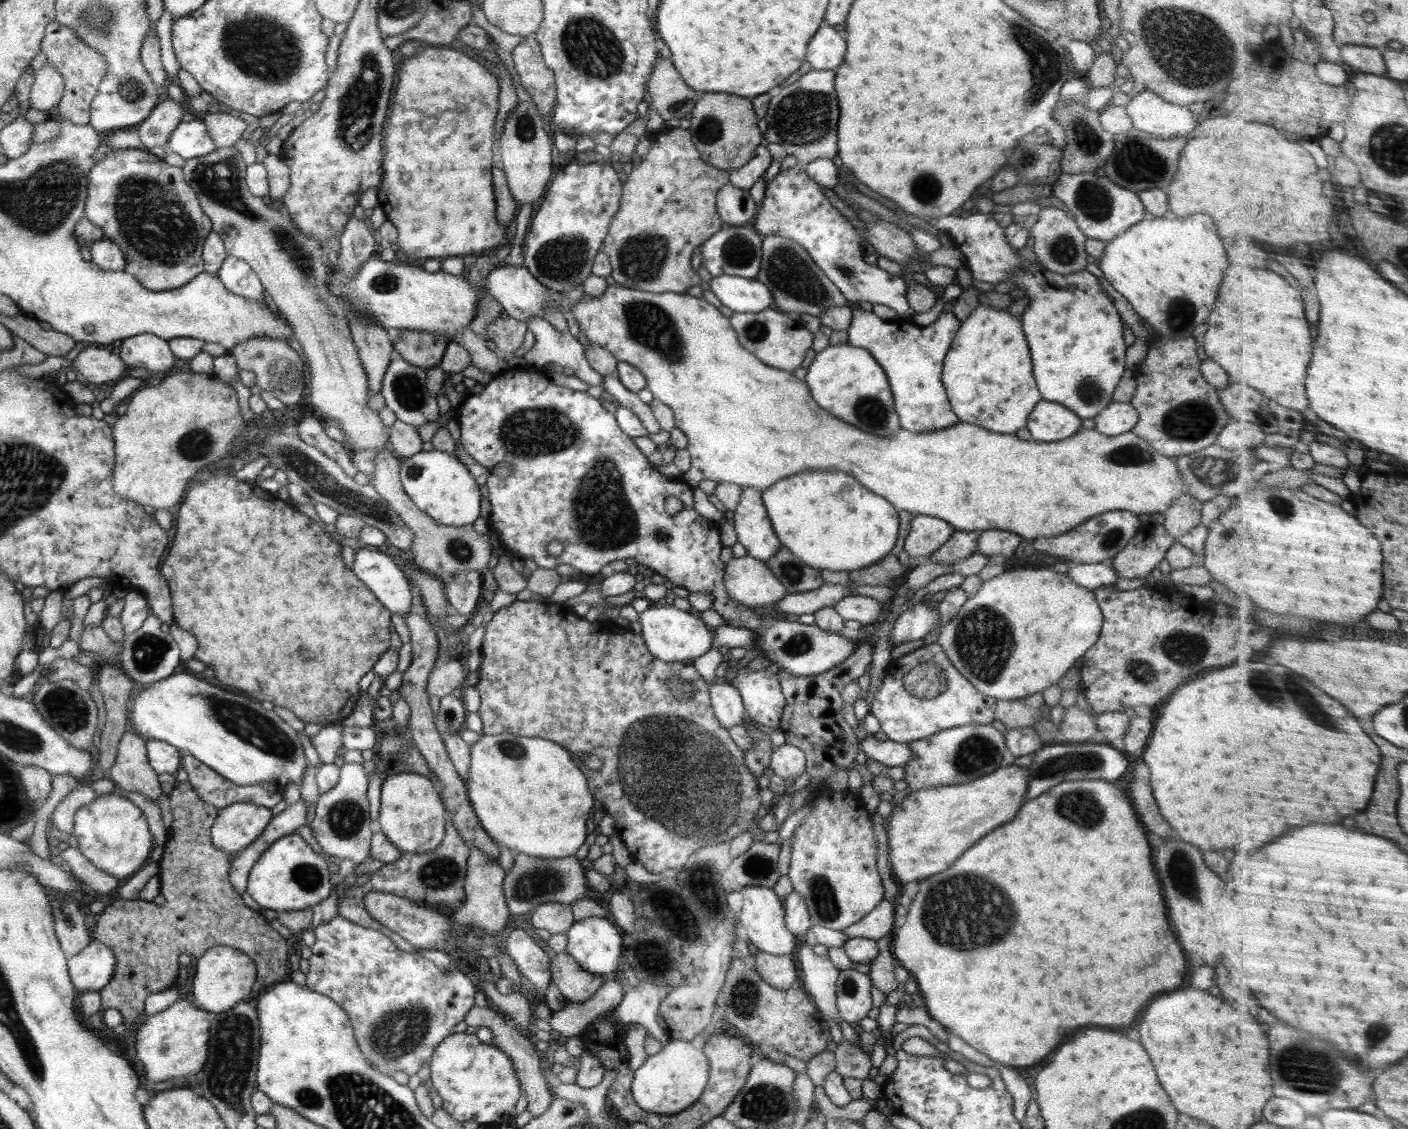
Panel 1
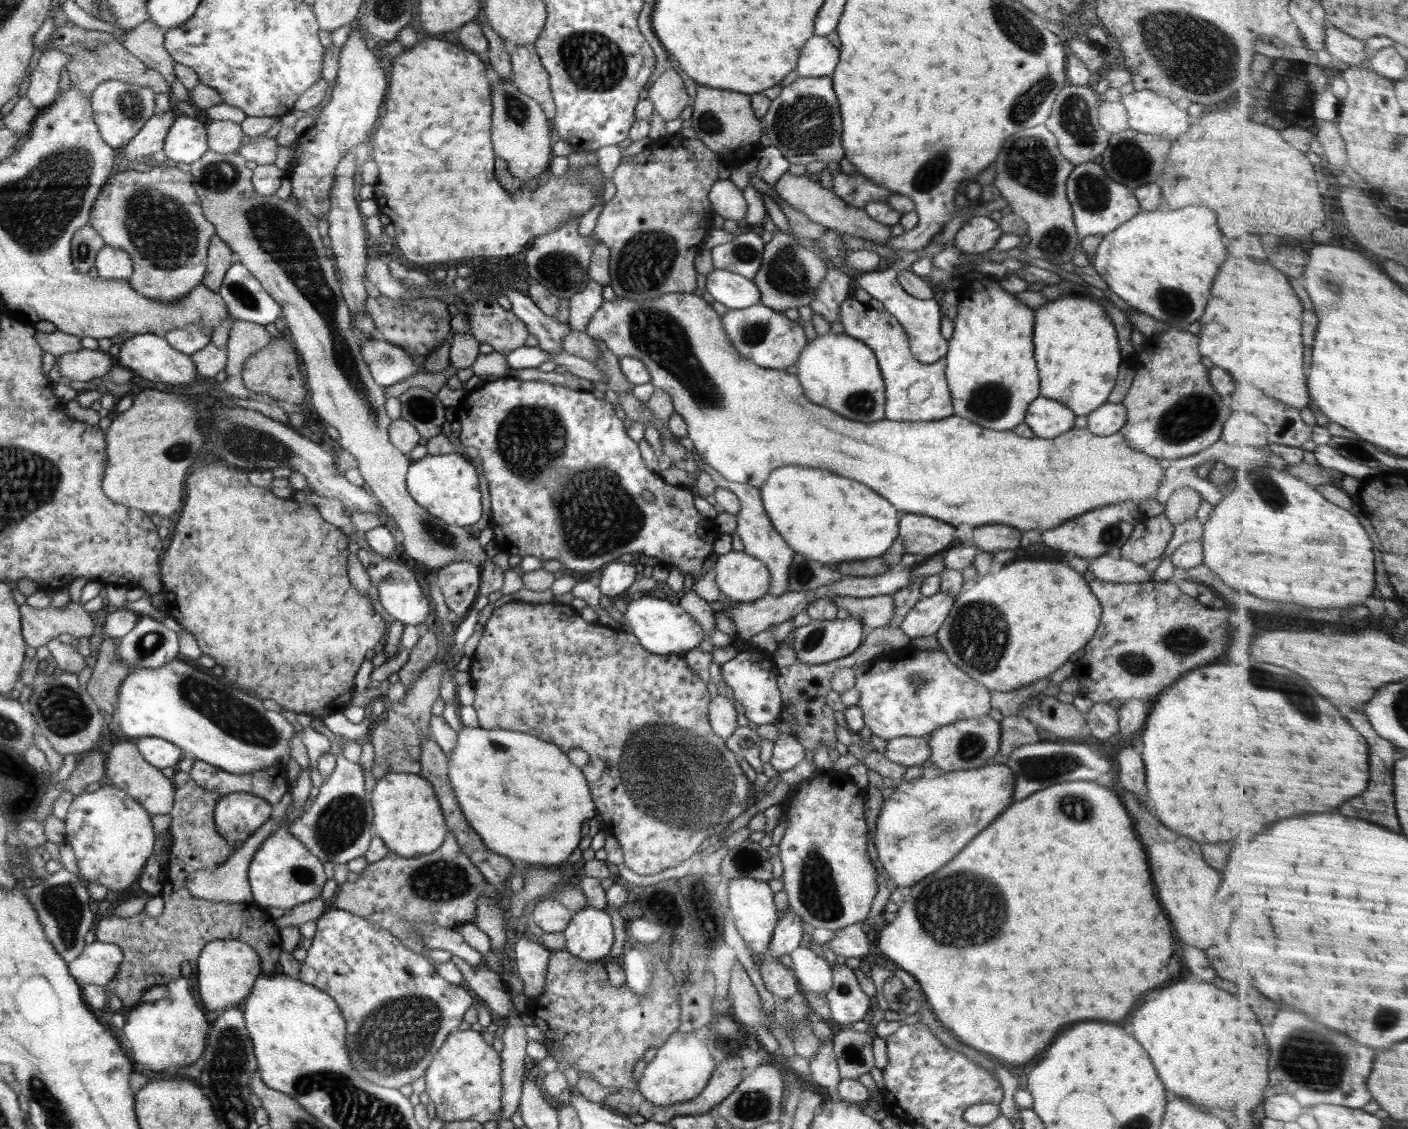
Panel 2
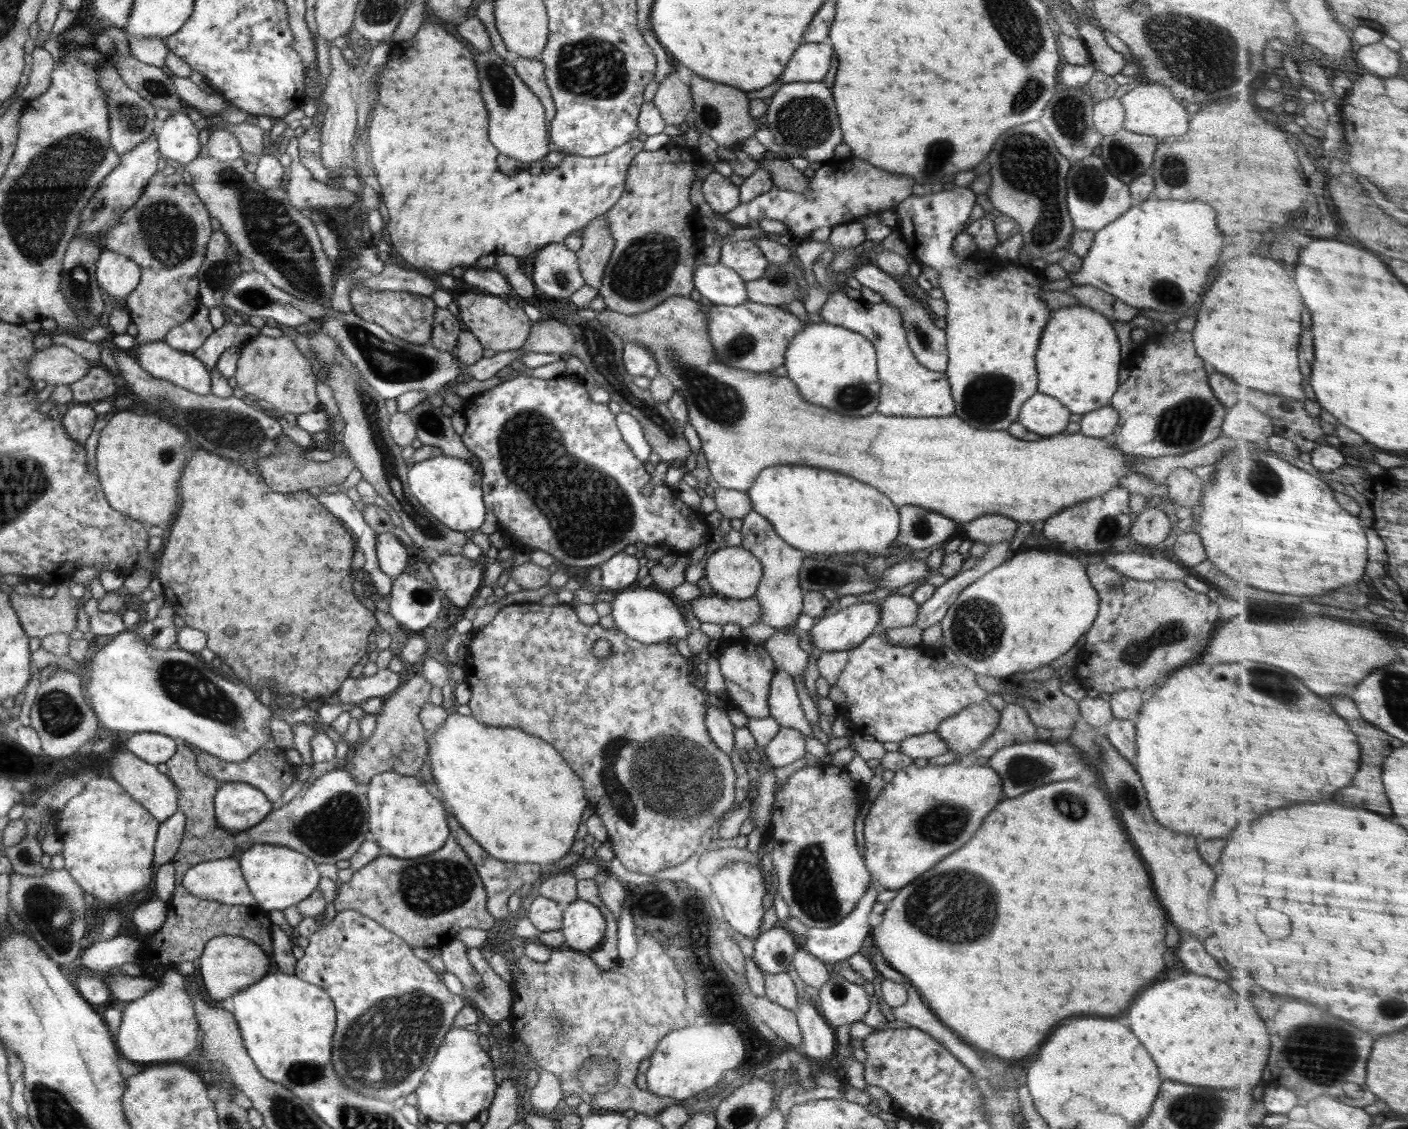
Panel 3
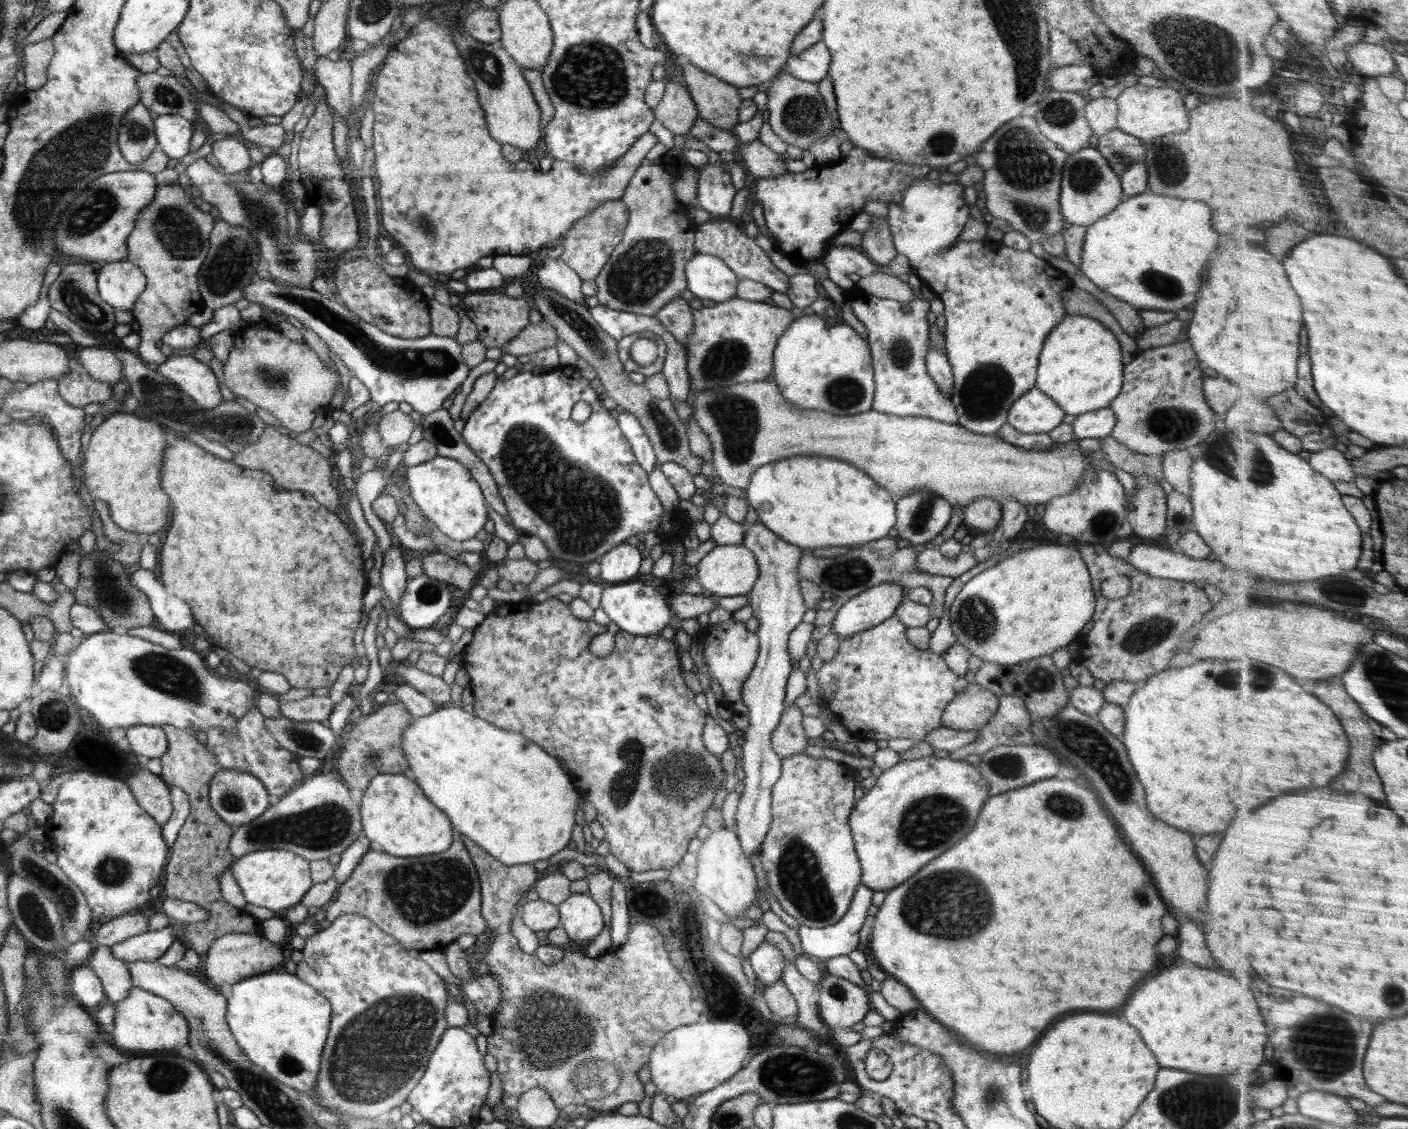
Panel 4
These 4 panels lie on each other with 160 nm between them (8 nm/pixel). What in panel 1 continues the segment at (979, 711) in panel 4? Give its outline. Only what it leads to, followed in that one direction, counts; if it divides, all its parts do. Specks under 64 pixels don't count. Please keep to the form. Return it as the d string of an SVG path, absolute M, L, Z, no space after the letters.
M968 724L946 728L927 739L912 741L907 745L913 755L903 764L903 779L912 791L972 782L1000 767L1004 752L1007 751L1004 733L991 724Z

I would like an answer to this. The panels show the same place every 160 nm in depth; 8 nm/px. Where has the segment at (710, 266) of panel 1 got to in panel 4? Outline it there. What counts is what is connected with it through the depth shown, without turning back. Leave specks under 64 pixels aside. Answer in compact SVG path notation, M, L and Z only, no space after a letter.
M704 222L696 225L694 246L698 253L720 257L739 279L749 278L772 288L773 291L787 294L790 276L778 269L762 248L754 240L748 238L744 230L740 230L731 222Z

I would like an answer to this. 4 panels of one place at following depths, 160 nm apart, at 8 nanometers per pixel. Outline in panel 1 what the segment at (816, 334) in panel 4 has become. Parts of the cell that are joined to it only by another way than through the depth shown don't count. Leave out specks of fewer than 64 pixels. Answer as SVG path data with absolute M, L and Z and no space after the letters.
M828 345L816 353L804 381L813 399L832 416L874 436L894 437L901 429L888 377L876 359L864 348Z

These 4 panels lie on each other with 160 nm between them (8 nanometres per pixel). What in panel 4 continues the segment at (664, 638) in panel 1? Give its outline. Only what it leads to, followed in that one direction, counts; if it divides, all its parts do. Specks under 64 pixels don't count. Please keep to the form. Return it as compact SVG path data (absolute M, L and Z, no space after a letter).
M633 579L624 583L610 584L602 589L601 606L612 622L616 623L619 630L634 636L660 635L664 627L673 620L673 612L667 601L668 596L663 595L652 586Z

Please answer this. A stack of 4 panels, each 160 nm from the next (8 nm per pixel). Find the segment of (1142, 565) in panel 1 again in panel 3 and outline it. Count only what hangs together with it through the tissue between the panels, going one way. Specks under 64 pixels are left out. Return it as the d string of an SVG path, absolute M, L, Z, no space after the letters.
M1146 507L1131 524L1129 534L1140 546L1161 547L1162 542L1168 538L1171 527L1171 520L1161 507Z

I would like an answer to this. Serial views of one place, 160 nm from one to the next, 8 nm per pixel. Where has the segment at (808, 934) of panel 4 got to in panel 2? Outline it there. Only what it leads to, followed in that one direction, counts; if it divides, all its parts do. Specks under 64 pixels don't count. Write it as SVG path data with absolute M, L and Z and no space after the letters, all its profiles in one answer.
M864 922L856 923L834 932L832 940L826 943L828 948L840 959L861 958L868 954L869 939L864 933Z

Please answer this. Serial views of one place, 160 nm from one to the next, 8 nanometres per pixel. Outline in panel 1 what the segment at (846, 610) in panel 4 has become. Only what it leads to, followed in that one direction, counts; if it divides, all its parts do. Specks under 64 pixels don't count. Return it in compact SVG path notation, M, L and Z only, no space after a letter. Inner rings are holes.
M512 365L510 368L496 374L493 379L485 385L486 387L484 388L484 391L474 394L468 393L463 403L456 407L456 420L461 426L462 437L459 439L460 446L462 446L479 465L488 469L489 476L483 490L491 505L489 517L490 528L498 534L502 548L505 552L523 559L526 557L532 558L539 567L545 569L556 569L559 564L570 564L573 568L578 568L580 572L586 572L586 574L596 574L596 572L600 572L600 569L603 566L610 564L610 562L614 562L614 560L635 558L638 563L640 562L640 564L648 566L648 568L651 568L654 573L666 577L674 586L682 587L690 593L712 593L713 603L711 609L716 610L728 625L743 626L744 628L749 628L752 632L755 632L755 634L757 634L758 652L763 653L763 655L771 660L771 662L775 662L773 667L779 666L779 668L783 668L784 671L787 671L794 676L822 674L823 672L838 666L841 662L844 662L844 660L855 651L855 648L858 646L856 641L846 639L846 637L840 632L830 632L829 630L818 628L815 623L808 625L800 623L799 621L791 622L786 619L777 620L770 616L761 616L760 614L757 614L753 608L736 602L736 600L727 593L726 587L724 587L723 584L725 564L720 559L720 552L722 552L723 544L721 543L721 536L719 535L718 522L707 520L696 512L693 506L693 488L683 483L681 479L672 480L666 478L666 476L660 474L656 468L650 465L647 457L641 454L629 434L620 430L615 415L611 414L611 412L602 405L602 402L600 402L599 399L592 397L586 391L576 391L564 386L556 385L545 369L530 367L528 365ZM502 462L510 463L513 472L507 478L501 479L493 474L493 469L497 464ZM666 496L674 496L674 498L678 498L678 500L684 505L684 508L682 508L676 516L669 516L666 513ZM552 540L558 540L558 542L563 543L564 550L559 557L553 557L548 554L548 551L546 551L546 547L552 542Z

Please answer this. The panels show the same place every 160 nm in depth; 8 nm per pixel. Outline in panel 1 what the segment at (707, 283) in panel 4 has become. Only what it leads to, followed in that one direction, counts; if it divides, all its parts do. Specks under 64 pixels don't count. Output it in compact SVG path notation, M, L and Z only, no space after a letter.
M720 275L712 277L709 286L716 298L733 312L762 312L775 304L770 289L756 279Z

